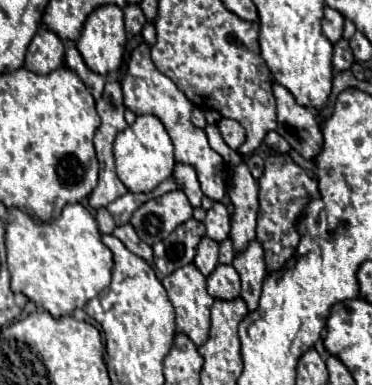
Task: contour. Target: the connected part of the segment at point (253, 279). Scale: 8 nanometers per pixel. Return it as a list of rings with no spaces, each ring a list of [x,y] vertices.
[[[252,241],[244,253],[234,257],[232,265],[242,279],[242,295],[240,297],[244,299],[248,311],[256,311],[260,295],[262,295],[262,283],[266,279],[262,245],[258,241]]]

